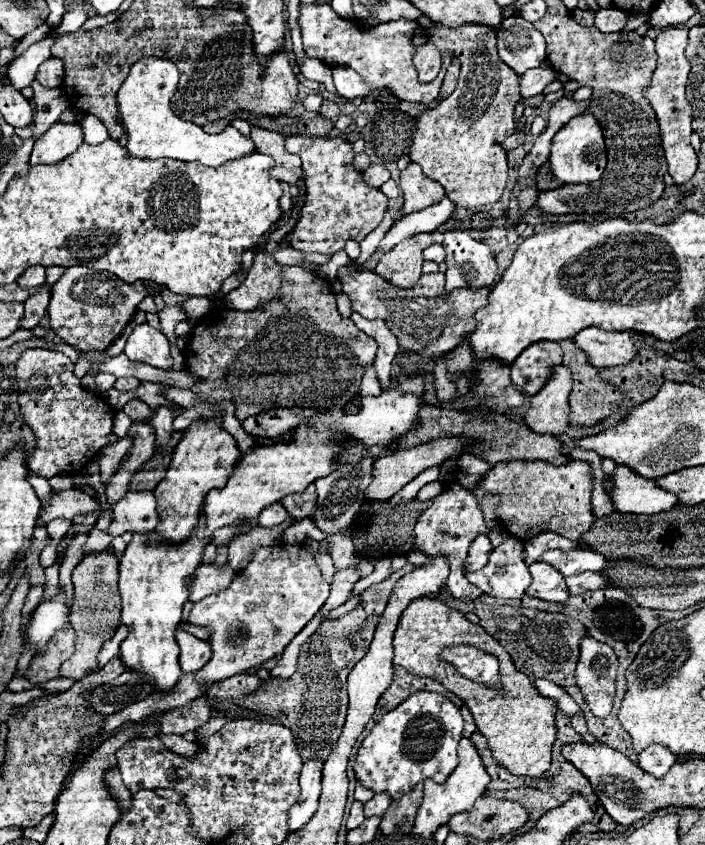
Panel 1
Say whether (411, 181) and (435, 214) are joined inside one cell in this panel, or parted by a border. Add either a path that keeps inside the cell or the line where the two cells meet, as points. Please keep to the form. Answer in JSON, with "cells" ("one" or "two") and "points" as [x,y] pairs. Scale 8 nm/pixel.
{"cells":"two","points":[[394,223],[402,219],[404,215],[408,215],[408,213],[439,203],[445,196]]}

